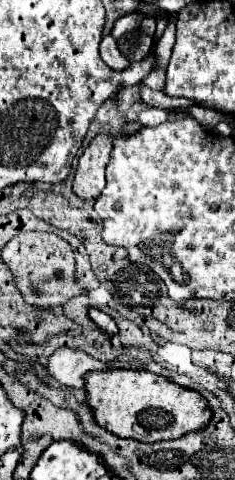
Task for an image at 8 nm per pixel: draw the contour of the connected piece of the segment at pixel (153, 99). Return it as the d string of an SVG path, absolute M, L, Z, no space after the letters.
M144 84L140 89L140 99L145 103L160 109L187 108L197 105L192 99L184 97L169 97L165 95L163 91L151 90Z

